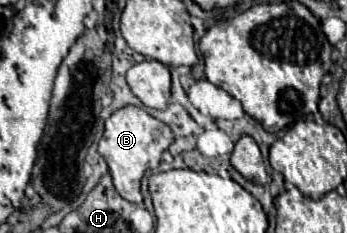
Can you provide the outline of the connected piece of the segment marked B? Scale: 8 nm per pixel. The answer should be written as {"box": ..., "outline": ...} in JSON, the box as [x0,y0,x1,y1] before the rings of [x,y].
{"box":[99,106,175,206],"outline":[[[125,106],[125,108],[113,112],[111,118],[105,120],[105,134],[99,140],[99,154],[109,164],[113,184],[125,200],[129,200],[137,206],[143,204],[141,178],[143,178],[145,170],[149,168],[149,144],[153,144],[153,142],[171,144],[175,140],[173,136],[175,134],[171,132],[171,128],[165,122],[153,118],[151,114],[145,112],[145,108],[139,108],[139,106]]]}

